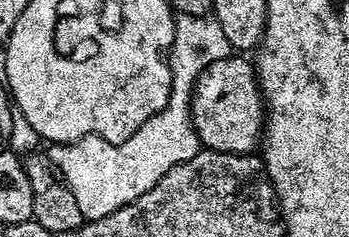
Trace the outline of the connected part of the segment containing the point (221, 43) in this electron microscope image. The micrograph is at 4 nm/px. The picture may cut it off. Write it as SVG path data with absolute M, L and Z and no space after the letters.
M176 16L176 37L167 55L172 66L172 93L166 106L154 118L150 118L126 142L111 144L97 136L87 136L72 144L57 144L51 149L52 158L57 171L63 176L65 183L74 192L75 201L84 215L85 221L97 220L130 202L134 202L146 190L150 190L176 164L194 158L194 154L202 151L198 134L192 128L191 98L204 68L209 68L214 62L224 60L233 51L230 42L226 42L226 33L218 26L215 16Z

